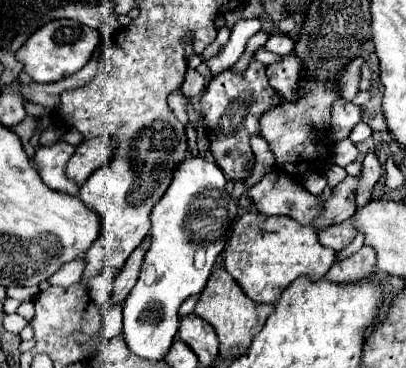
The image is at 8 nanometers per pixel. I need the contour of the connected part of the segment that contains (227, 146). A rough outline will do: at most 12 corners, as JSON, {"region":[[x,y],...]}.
{"region":[[251,58],[201,96],[211,154],[229,180],[255,164],[259,118],[283,98]]}

